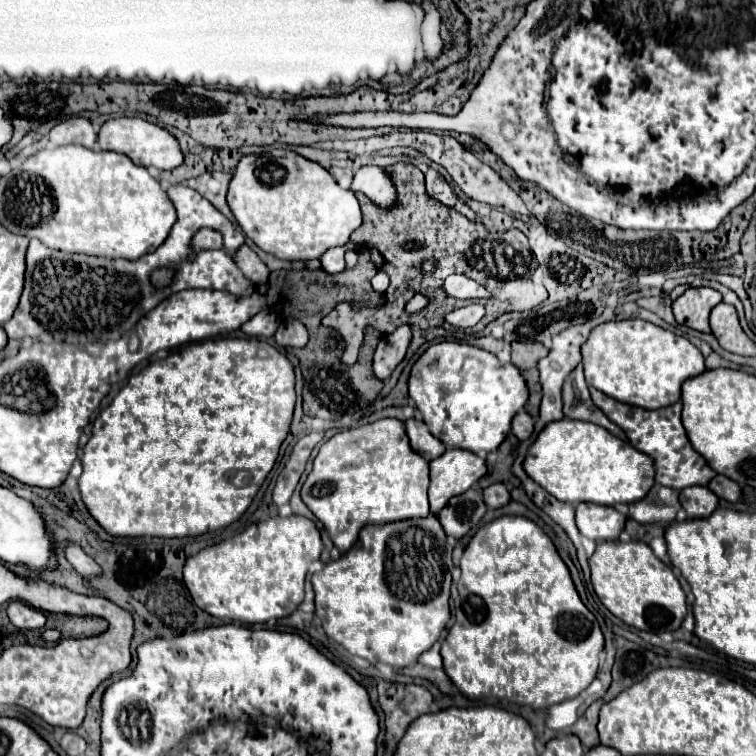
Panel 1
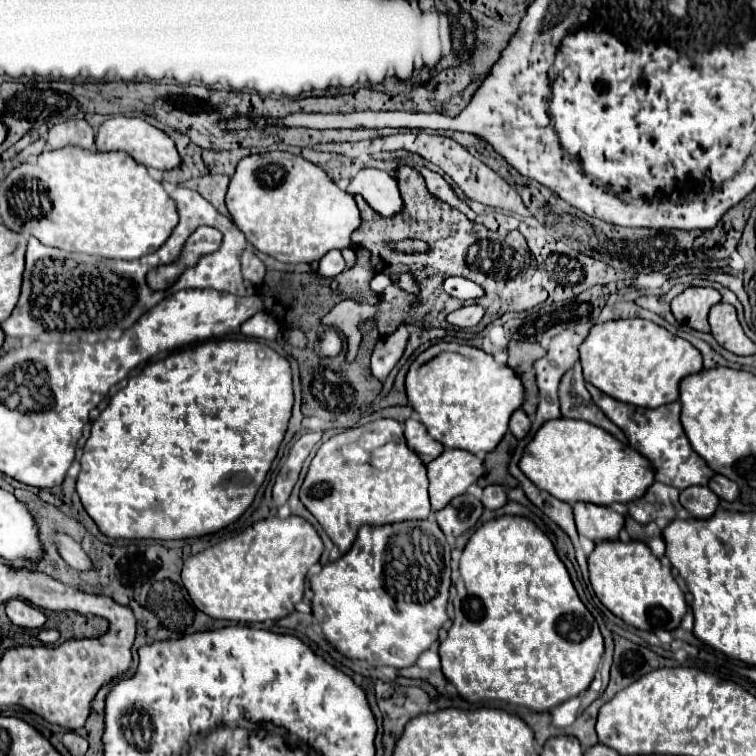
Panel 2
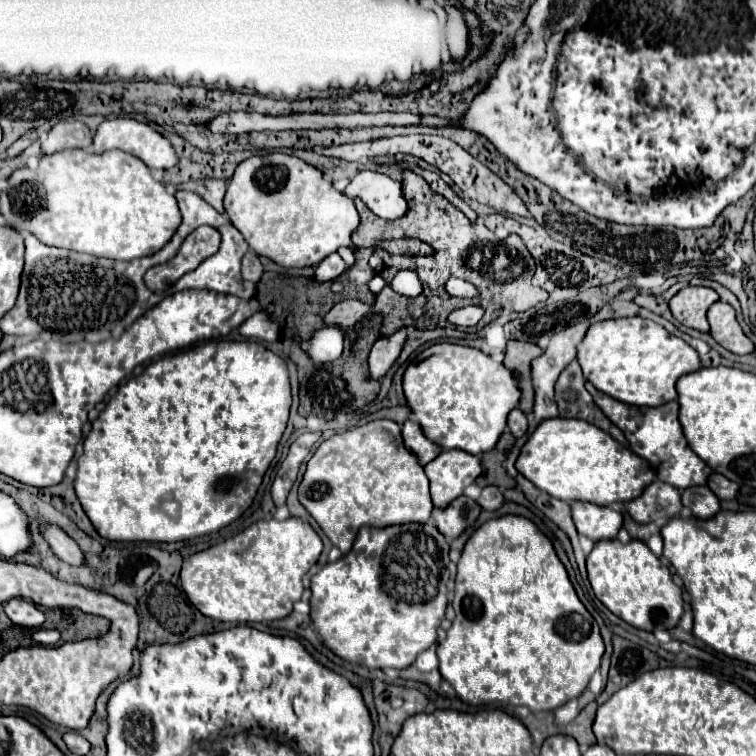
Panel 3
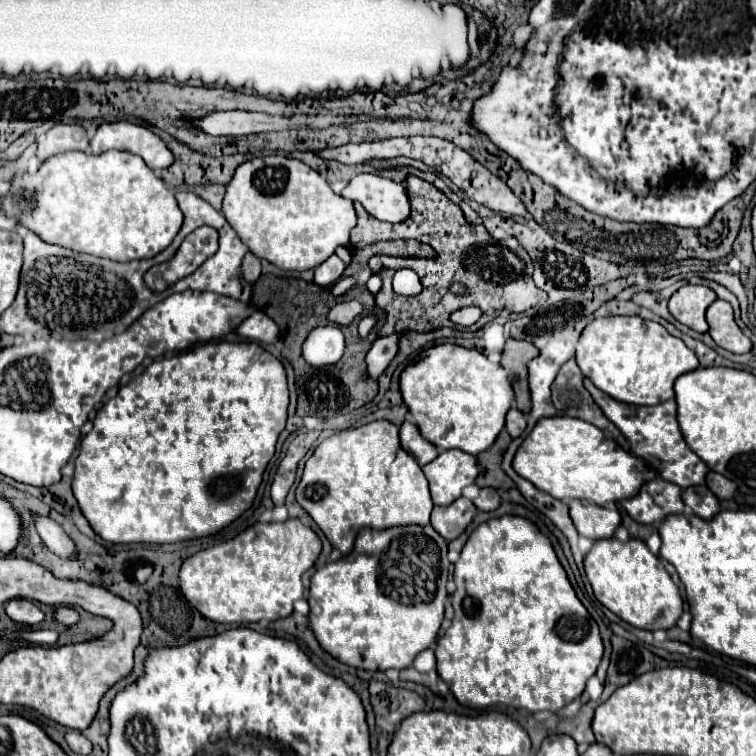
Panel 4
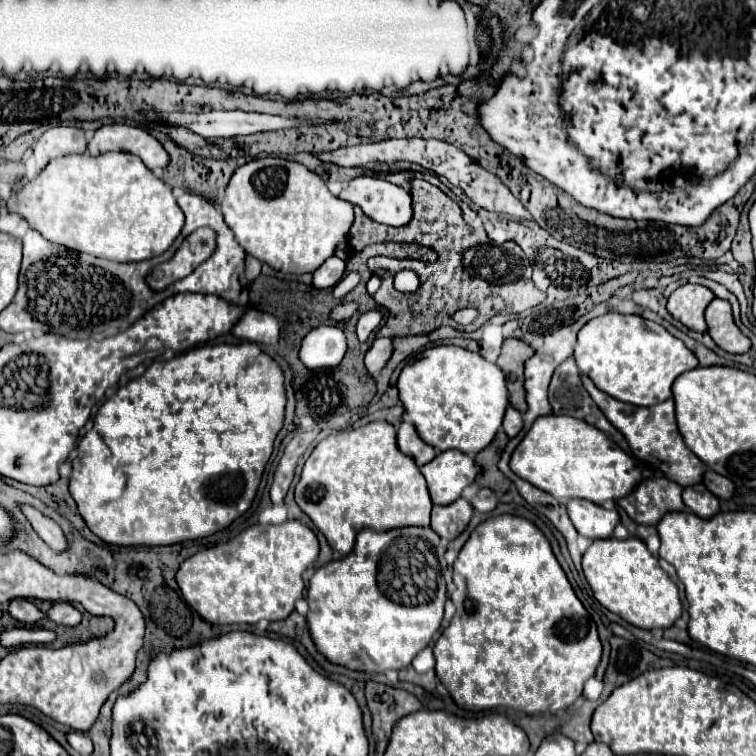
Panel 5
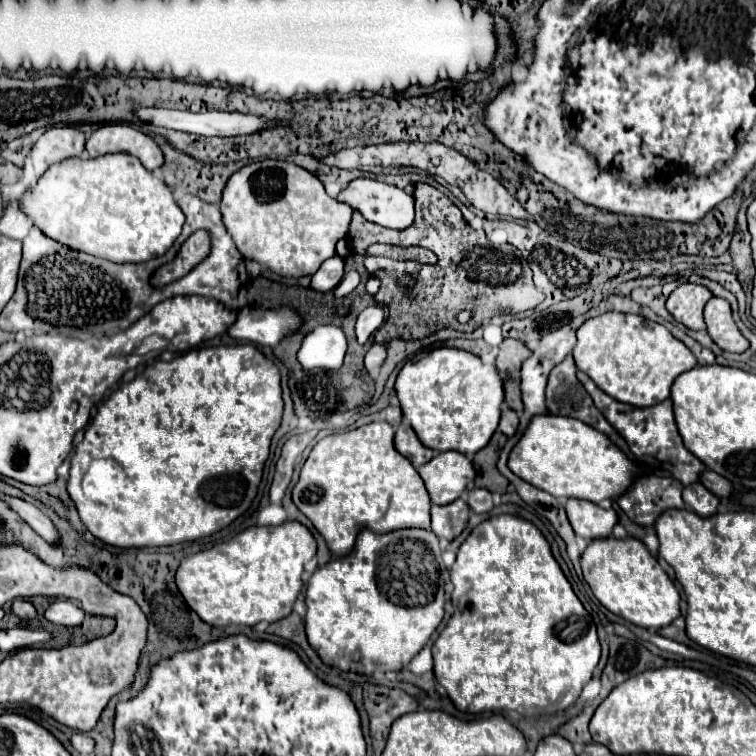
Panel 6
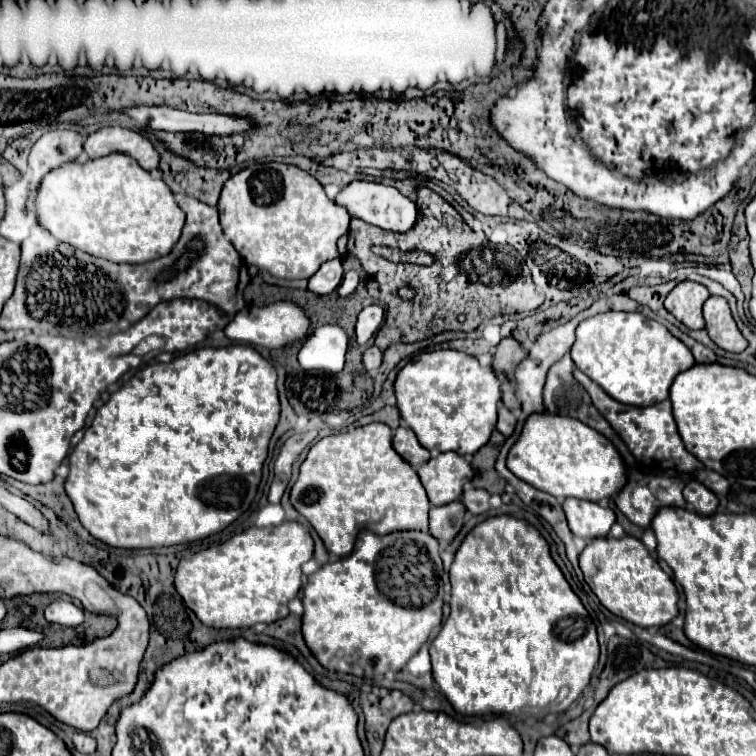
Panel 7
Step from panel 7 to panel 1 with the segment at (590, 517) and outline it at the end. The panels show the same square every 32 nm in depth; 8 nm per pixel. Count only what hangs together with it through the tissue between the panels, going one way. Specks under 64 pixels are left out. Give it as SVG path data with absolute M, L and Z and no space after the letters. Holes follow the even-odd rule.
M578 504L576 524L580 534L590 540L618 540L624 530L626 516L612 506L600 504Z

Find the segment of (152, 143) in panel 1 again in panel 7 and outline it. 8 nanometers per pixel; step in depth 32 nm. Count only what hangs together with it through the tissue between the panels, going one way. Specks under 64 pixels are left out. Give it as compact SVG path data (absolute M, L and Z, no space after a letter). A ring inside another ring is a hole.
M106 126L96 130L86 138L84 150L88 158L108 156L112 152L130 154L144 170L156 170L160 164L160 154L154 144L140 132L122 126Z

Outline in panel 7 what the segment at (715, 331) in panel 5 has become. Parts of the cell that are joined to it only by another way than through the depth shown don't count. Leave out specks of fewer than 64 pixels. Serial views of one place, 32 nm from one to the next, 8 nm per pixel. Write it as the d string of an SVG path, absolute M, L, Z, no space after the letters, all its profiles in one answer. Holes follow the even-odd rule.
M710 296L706 300L704 320L706 320L706 330L716 346L720 346L726 352L744 352L746 350L748 342L740 334L734 318L730 314L730 306L724 298Z

